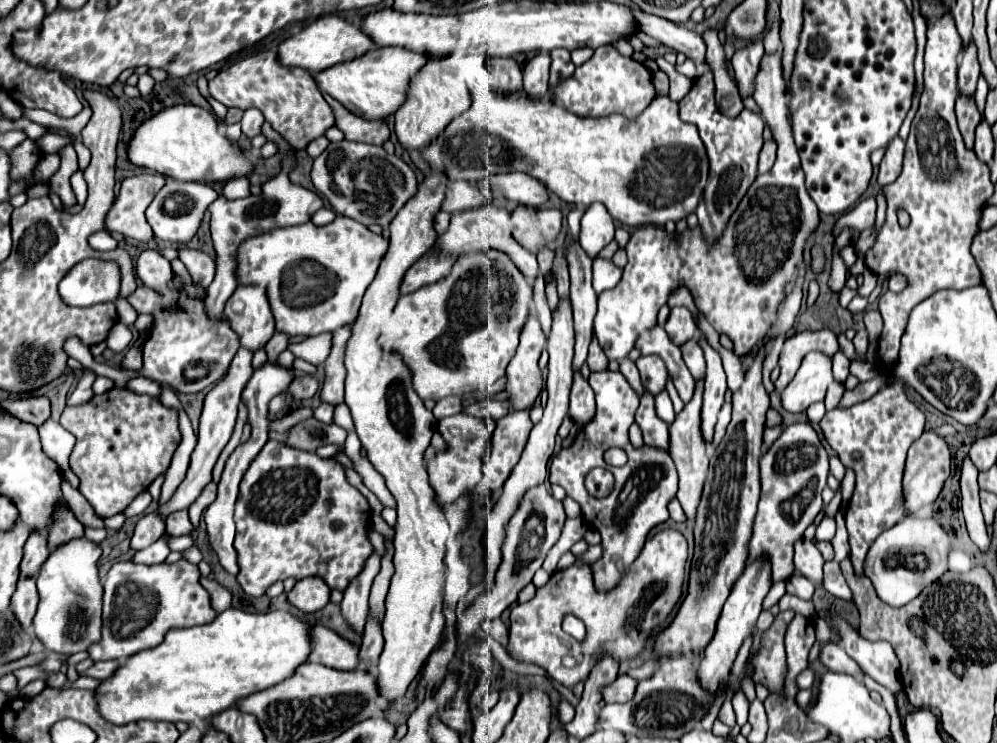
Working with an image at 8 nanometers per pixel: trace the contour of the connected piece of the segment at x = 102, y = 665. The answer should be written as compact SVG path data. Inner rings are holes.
M98 661L98 663L94 663L84 675L90 675L90 677L96 677L96 679L108 679L108 677L112 677L114 673L116 673L116 669L120 667L120 661Z

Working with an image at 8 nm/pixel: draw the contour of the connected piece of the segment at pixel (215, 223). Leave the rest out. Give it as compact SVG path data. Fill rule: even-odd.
M286 173L276 175L274 179L266 181L262 187L262 195L254 197L248 195L244 199L236 201L226 201L224 197L218 197L210 205L210 233L216 249L216 277L212 285L206 289L206 305L208 305L208 315L212 317L222 317L224 303L228 297L234 293L238 287L238 277L236 277L236 253L238 247L260 233L268 233L268 229L280 229L280 227L292 227L292 225L302 225L312 219L312 215L322 209L324 201L318 193L304 189L302 185L294 185L288 181Z

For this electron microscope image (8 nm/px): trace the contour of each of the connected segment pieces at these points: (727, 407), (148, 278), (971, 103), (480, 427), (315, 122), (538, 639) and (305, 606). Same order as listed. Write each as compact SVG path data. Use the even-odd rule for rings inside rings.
M724 403L724 405L722 405L722 409L720 409L720 415L718 415L716 427L714 427L714 441L712 441L712 445L714 445L714 447L718 447L718 445L720 445L720 441L722 441L724 433L726 433L726 427L728 427L728 423L731 421L731 415L732 403Z
M146 249L136 261L136 275L144 285L152 289L162 289L172 277L170 261L164 259L158 251Z
M960 95L956 101L956 117L958 117L958 127L964 137L964 141L974 147L974 129L980 123L980 111L976 107L976 101L972 95Z
M458 413L442 419L442 423L438 425L440 425L438 431L446 441L446 449L436 451L436 455L426 465L426 471L436 495L436 503L440 505L440 509L444 509L450 503L458 501L460 497L472 493L478 481L482 479L482 465L484 465L484 457L490 451L490 441L496 429L496 421L486 417L474 417L468 413Z
M260 51L236 61L228 69L222 69L208 83L208 91L226 107L260 109L264 119L294 149L306 149L310 141L322 137L330 127L334 127L334 113L320 95L314 77L306 69L282 65L276 51Z
M662 529L654 537L646 539L628 573L614 589L606 593L596 589L590 563L574 563L564 571L554 571L550 581L536 591L534 599L518 603L512 609L508 647L510 655L518 661L530 661L538 667L544 667L550 677L566 689L584 683L594 663L600 661L606 653L612 655L618 663L638 657L644 651L652 631L670 617L682 599L686 559L686 537L676 529ZM566 613L572 613L584 621L584 641L576 641L562 631L560 621Z
M304 577L288 593L288 601L304 613L314 613L330 601L330 587L322 577Z

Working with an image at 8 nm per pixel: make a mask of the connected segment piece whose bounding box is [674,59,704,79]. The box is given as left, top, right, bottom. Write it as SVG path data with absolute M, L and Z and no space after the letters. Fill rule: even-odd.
M686 59L682 65L674 65L674 67L676 67L676 71L678 71L678 73L686 75L688 79L696 79L696 77L700 77L700 73L704 71L704 65L702 65L702 67L698 67L698 65L694 65L690 59Z

